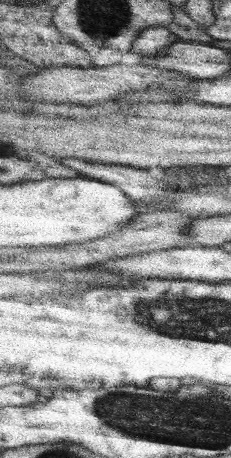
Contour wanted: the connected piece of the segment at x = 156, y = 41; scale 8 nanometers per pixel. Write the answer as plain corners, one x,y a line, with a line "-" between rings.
153,26
145,28
141,35
136,38
131,51
139,59
154,59
168,51
168,47
179,42
179,36
173,33
169,27

